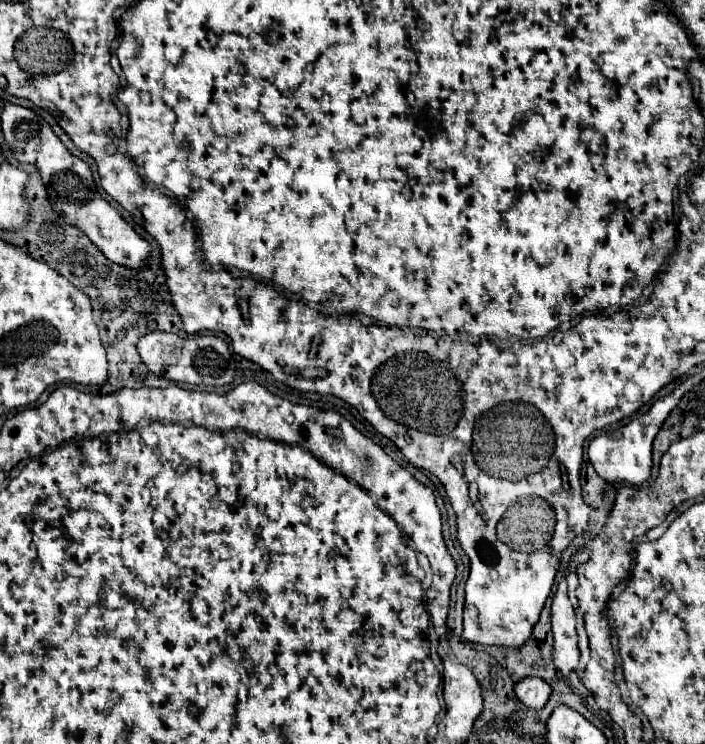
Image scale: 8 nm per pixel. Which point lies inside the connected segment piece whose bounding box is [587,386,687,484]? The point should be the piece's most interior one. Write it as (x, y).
(626, 456)

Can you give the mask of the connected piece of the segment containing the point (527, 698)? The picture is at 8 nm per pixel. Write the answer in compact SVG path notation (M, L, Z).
M523 678L515 684L515 696L527 708L543 708L551 696L551 686L541 678Z

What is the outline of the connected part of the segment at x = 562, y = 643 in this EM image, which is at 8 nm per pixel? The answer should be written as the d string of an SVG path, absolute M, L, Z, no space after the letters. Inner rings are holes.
M561 580L551 606L551 626L553 626L553 662L557 670L567 678L571 674L571 664L579 662L577 634L575 634L575 614L567 596L567 582Z

